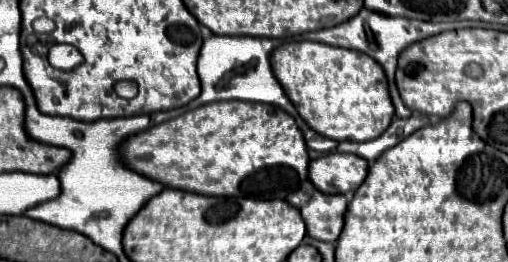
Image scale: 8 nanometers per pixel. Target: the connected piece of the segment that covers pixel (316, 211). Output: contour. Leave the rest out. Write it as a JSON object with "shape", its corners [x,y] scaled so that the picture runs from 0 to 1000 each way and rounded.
{"shape":[[[600,691],[581,737],[565,744],[565,767],[593,805],[604,897],[663,935],[687,782],[679,744],[640,744],[612,691]]]}

